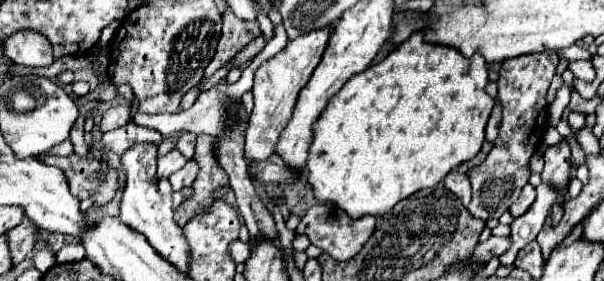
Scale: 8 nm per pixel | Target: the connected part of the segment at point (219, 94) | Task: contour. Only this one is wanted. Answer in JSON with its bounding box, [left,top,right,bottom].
[132,25,288,137]

